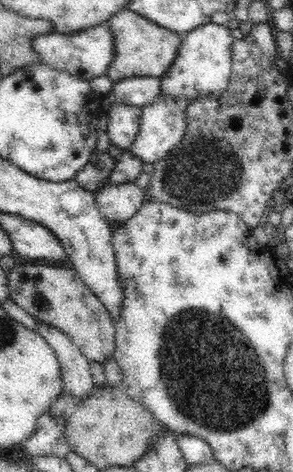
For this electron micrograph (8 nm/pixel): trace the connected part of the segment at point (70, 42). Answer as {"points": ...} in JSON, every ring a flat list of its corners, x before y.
{"points":[[105,24,93,26,83,31,70,34,51,32,38,35,34,41,35,52,39,53,39,60,59,71,67,72,88,82,98,78,109,70,110,63,115,59,115,37,110,27]]}

